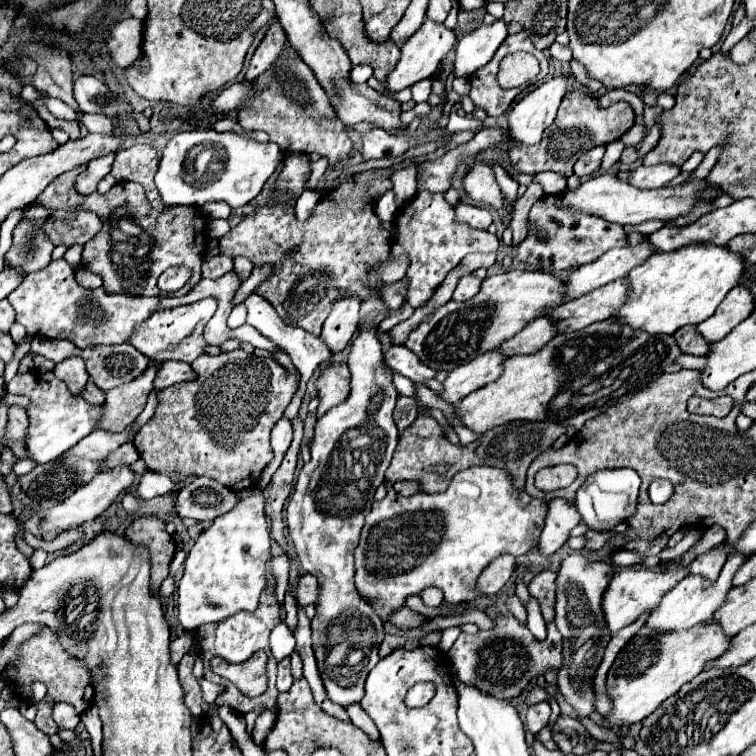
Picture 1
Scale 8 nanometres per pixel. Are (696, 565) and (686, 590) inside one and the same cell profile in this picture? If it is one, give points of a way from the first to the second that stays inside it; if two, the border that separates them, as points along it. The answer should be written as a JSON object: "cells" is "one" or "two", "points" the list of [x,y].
{"cells":"two","points":[[690,574],[700,575],[715,582],[715,579],[719,576],[719,573],[721,572],[723,565],[726,563],[726,560],[728,559],[728,555]]}

